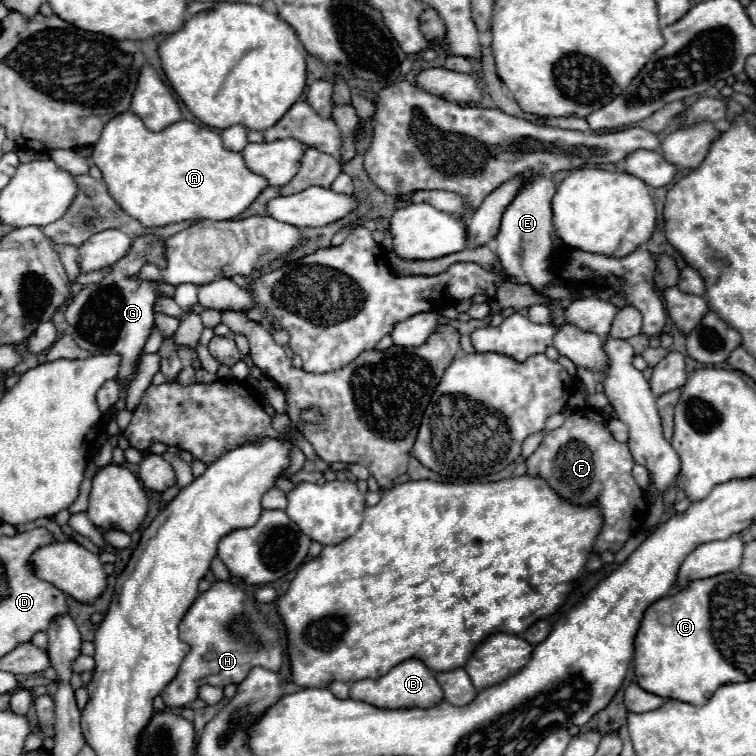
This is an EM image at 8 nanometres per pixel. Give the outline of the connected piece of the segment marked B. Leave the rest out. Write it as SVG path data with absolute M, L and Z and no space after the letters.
M408 659L402 661L400 665L392 667L384 677L378 679L362 679L354 681L350 687L350 697L356 701L368 701L370 705L380 705L386 709L402 709L402 707L432 707L436 701L442 701L442 689L436 681L434 671L430 671L422 661L418 659Z

